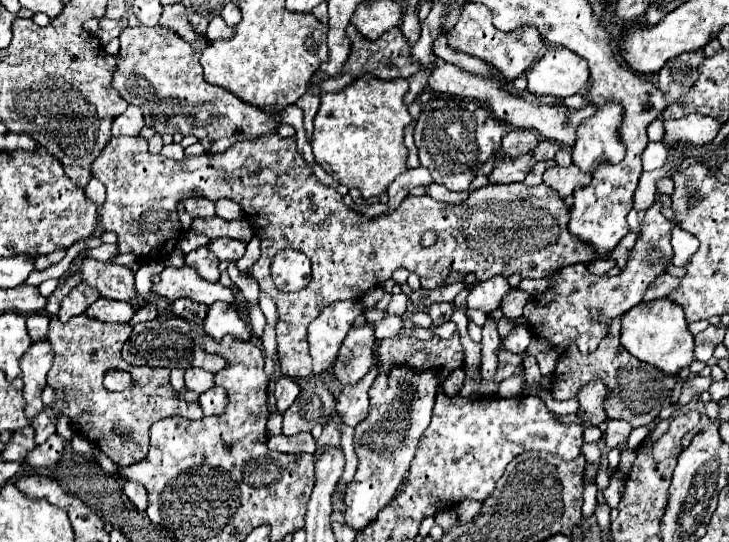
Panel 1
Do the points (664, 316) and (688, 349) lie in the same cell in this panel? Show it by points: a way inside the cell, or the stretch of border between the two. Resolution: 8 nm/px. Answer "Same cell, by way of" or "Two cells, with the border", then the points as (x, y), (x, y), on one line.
Same cell, by way of (680, 336)

